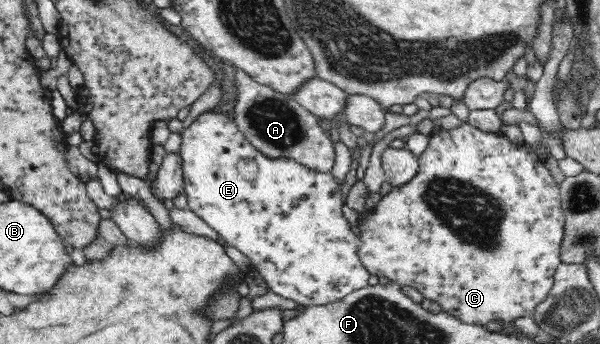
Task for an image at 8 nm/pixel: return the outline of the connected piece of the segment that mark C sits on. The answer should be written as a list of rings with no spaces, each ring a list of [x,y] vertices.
[[[463,123],[460,128],[440,134],[433,132],[432,138],[425,151],[419,156],[418,174],[410,182],[402,186],[394,186],[390,193],[378,201],[372,212],[364,213],[360,228],[361,244],[359,257],[362,265],[366,266],[370,275],[376,275],[381,280],[397,280],[402,286],[415,288],[424,299],[438,301],[446,313],[461,318],[467,323],[488,324],[490,321],[504,321],[512,323],[521,316],[533,314],[538,306],[550,293],[554,286],[554,274],[560,261],[560,246],[565,232],[565,215],[561,207],[559,185],[551,172],[546,168],[544,158],[536,154],[529,147],[512,144],[510,140],[502,140],[494,134],[472,127],[470,123]]]

